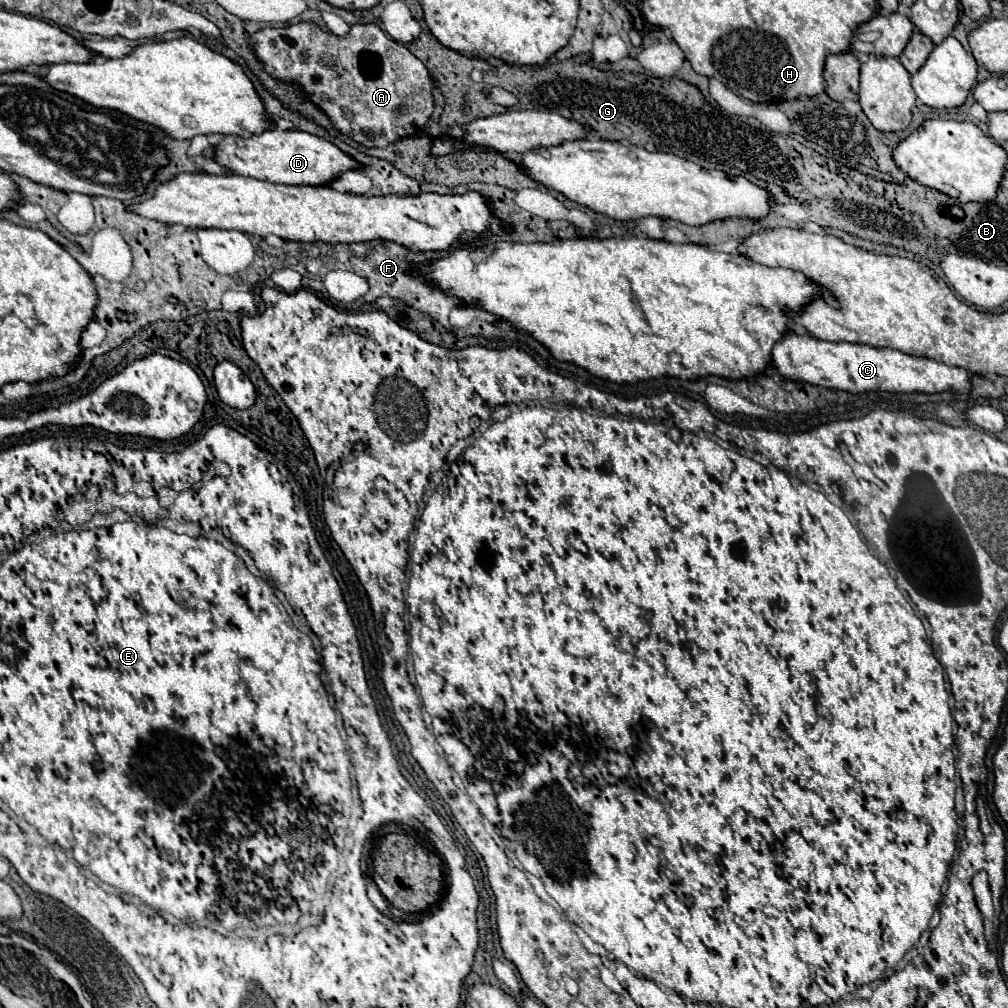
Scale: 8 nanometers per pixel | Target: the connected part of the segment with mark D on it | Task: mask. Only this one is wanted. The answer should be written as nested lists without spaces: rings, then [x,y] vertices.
[[[266,130],[250,138],[226,136],[226,140],[218,144],[216,162],[240,176],[250,176],[276,184],[310,184],[310,186],[328,186],[344,172],[356,170],[360,166],[358,160],[342,152],[332,142],[302,130]]]

